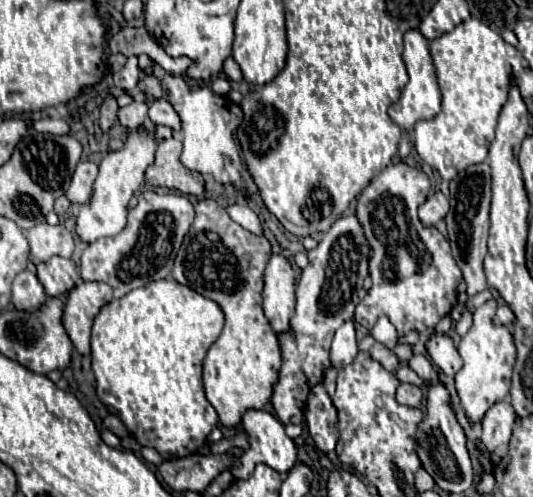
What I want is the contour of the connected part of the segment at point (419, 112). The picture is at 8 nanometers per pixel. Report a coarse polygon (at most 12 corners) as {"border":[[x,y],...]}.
{"border":[[404,33],[408,83],[388,115],[412,131],[440,111],[428,39]]}

